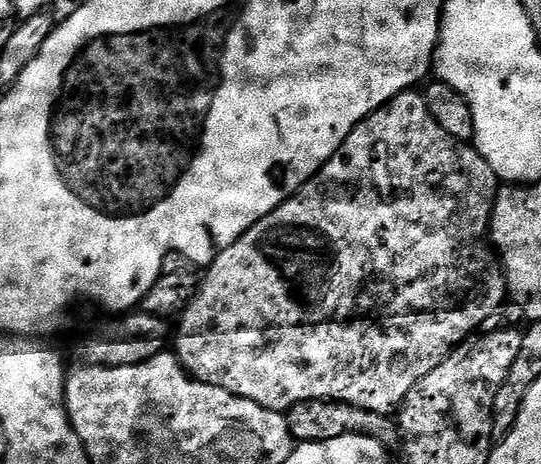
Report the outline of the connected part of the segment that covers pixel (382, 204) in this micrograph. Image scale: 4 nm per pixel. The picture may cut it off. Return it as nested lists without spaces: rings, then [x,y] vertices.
[[[422,91],[397,94],[384,108],[378,108],[360,122],[333,158],[326,160],[299,191],[291,193],[277,210],[257,221],[244,236],[233,242],[233,246],[216,252],[215,261],[206,265],[199,292],[178,317],[179,333],[173,336],[174,355],[179,357],[179,363],[192,380],[212,384],[274,412],[286,413],[287,409],[310,400],[336,400],[373,410],[382,416],[398,413],[409,390],[413,390],[429,370],[437,370],[464,340],[478,333],[485,318],[499,311],[508,299],[503,265],[489,239],[491,211],[495,209],[495,195],[500,187],[501,181],[493,166],[485,162],[474,146],[445,134],[445,130],[437,126],[437,118],[429,114],[427,98]]]

